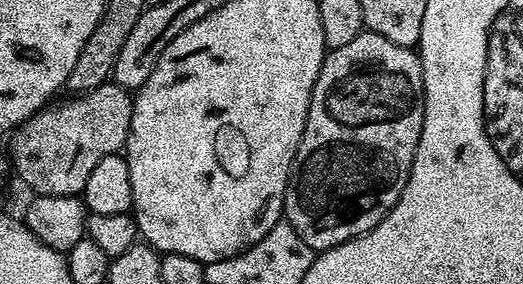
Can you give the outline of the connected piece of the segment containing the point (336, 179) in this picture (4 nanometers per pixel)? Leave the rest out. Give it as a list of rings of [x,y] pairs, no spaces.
[[[365,30],[364,34],[354,37],[354,41],[350,41],[350,45],[342,45],[342,49],[334,49],[325,54],[324,64],[318,73],[318,81],[314,85],[314,93],[310,97],[310,109],[308,111],[314,111],[314,119],[320,117],[320,115],[316,115],[318,111],[324,111],[322,121],[336,123],[334,129],[338,131],[338,135],[342,135],[338,139],[350,141],[350,143],[328,143],[332,147],[322,151],[322,155],[318,151],[316,157],[312,157],[312,161],[308,163],[304,177],[298,183],[294,183],[294,187],[287,187],[284,191],[283,218],[296,230],[298,237],[302,237],[302,241],[306,241],[306,245],[312,247],[313,252],[319,253],[342,245],[346,241],[374,229],[374,225],[378,225],[378,221],[382,221],[382,217],[386,217],[386,213],[398,201],[412,168],[414,153],[418,149],[418,137],[422,133],[422,121],[424,120],[424,70],[420,64],[419,54],[413,48],[394,45],[390,41],[386,41],[386,37]]]

